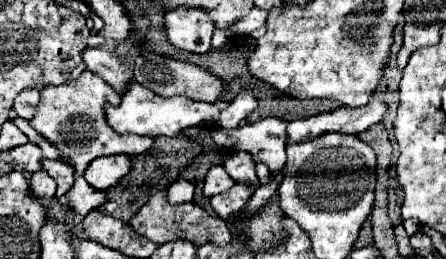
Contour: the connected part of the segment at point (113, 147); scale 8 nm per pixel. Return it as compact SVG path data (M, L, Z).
M85 70L81 78L69 80L61 86L47 86L41 90L41 100L35 116L29 124L47 138L59 150L59 158L73 166L75 174L83 174L87 166L99 156L113 154L145 154L153 146L153 136L135 136L135 134L115 134L111 126L107 126L107 118L103 114L103 106L119 106L119 94L95 72Z

